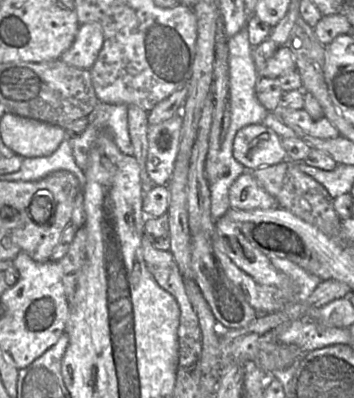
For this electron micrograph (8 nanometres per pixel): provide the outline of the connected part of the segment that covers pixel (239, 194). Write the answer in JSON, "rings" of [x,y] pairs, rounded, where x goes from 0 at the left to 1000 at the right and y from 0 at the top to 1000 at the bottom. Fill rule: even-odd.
{"rings":[[[689,430],[655,460],[647,475],[650,523],[675,528],[782,523],[782,503],[751,482],[709,437]]]}

